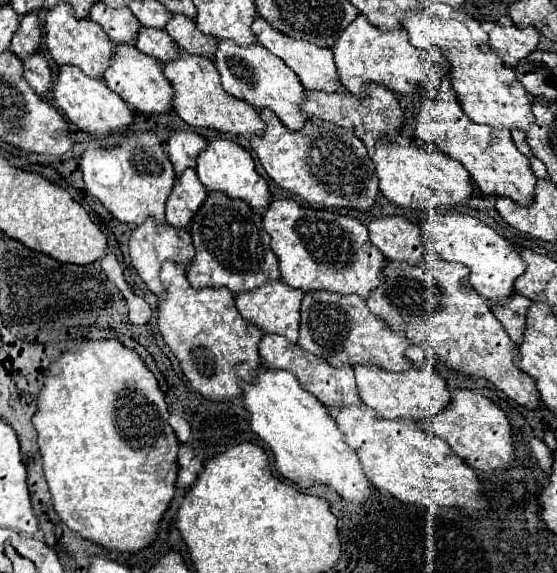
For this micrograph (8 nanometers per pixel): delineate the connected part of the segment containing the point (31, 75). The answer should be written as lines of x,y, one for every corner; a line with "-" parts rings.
35,53
27,59
23,59
23,67
25,67
25,79
27,83
33,87
33,91
41,97
47,95
47,91
51,89
53,81
51,81
51,69
47,59
41,53

